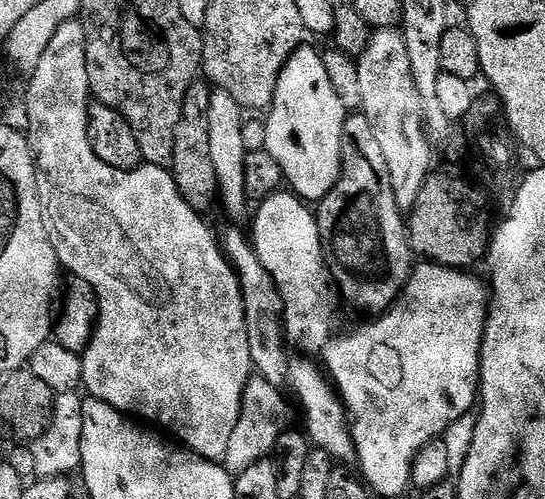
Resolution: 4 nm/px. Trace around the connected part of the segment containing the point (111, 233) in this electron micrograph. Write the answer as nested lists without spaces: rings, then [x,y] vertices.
[[[74,20],[63,24],[63,28],[55,32],[55,40],[47,44],[47,52],[43,52],[43,60],[39,60],[39,68],[35,68],[28,82],[29,91],[25,94],[25,118],[29,121],[27,137],[33,148],[33,157],[37,159],[38,171],[43,175],[44,189],[47,191],[47,218],[51,223],[51,234],[57,247],[57,261],[64,269],[66,266],[70,270],[68,273],[72,277],[87,280],[87,284],[91,284],[97,297],[97,326],[93,330],[89,347],[80,355],[84,389],[89,389],[88,393],[92,397],[111,404],[126,416],[136,416],[162,431],[170,430],[165,432],[172,435],[185,449],[193,450],[199,456],[210,460],[224,459],[231,432],[239,421],[244,389],[255,374],[251,360],[251,344],[247,344],[247,320],[241,281],[237,279],[236,270],[229,265],[229,259],[226,258],[218,239],[217,242],[213,239],[213,234],[205,223],[206,219],[193,210],[191,204],[187,204],[187,200],[183,200],[172,173],[166,167],[142,164],[135,170],[121,171],[99,160],[99,156],[95,156],[89,143],[91,91],[87,76],[85,25],[81,21]]]

